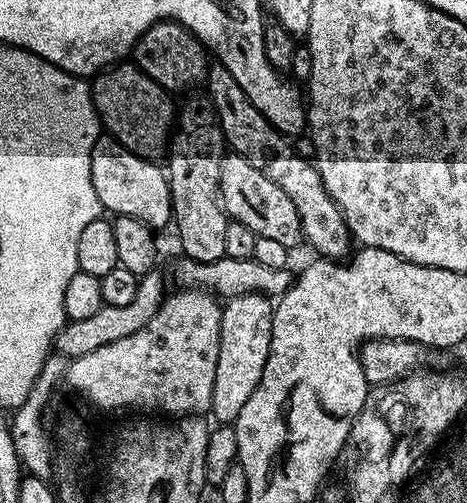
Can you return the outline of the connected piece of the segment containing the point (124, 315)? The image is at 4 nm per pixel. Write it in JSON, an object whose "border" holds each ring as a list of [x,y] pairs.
{"border":[[[154,269],[148,271],[146,275],[140,276],[135,289],[135,297],[128,305],[102,305],[99,313],[94,313],[92,317],[86,317],[84,321],[68,320],[65,326],[57,333],[55,340],[55,351],[61,355],[66,355],[66,360],[72,361],[79,357],[87,357],[87,353],[95,353],[95,349],[103,349],[103,345],[111,345],[111,341],[119,341],[123,337],[131,337],[131,333],[135,333],[139,329],[143,329],[147,325],[147,321],[151,321],[151,317],[155,317],[155,313],[161,308],[161,300],[166,298],[165,283],[167,287],[167,279],[160,275],[160,270]]]}

